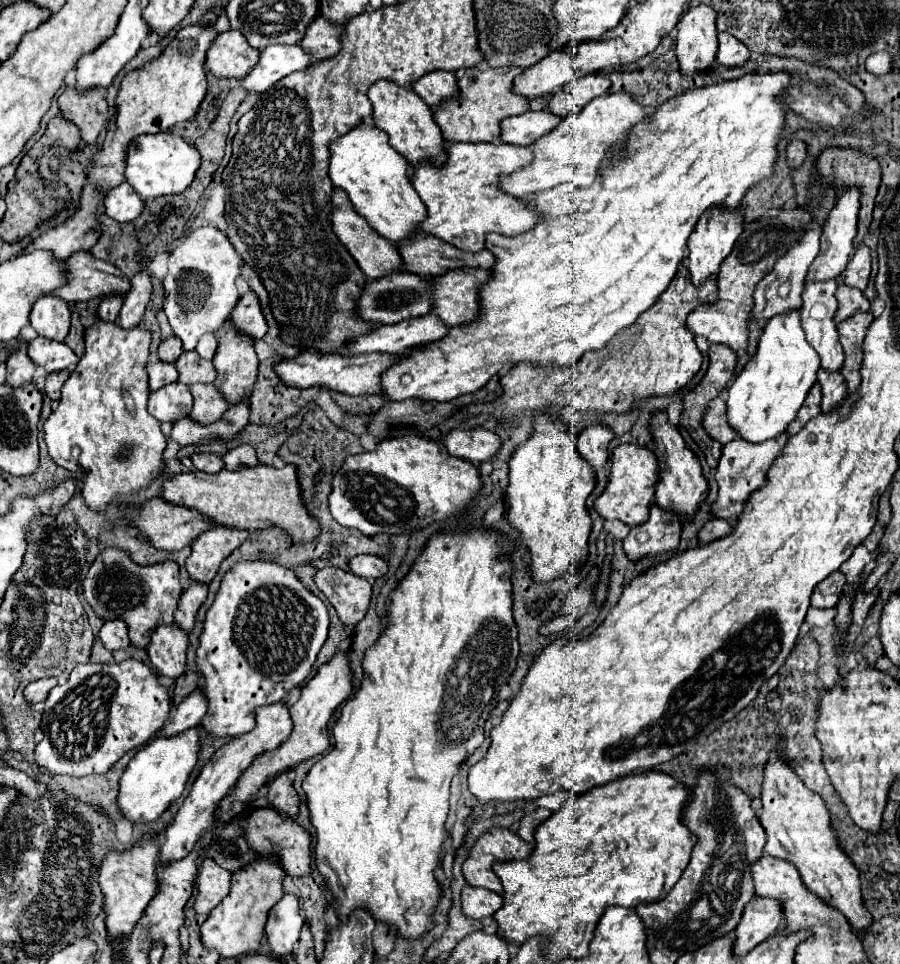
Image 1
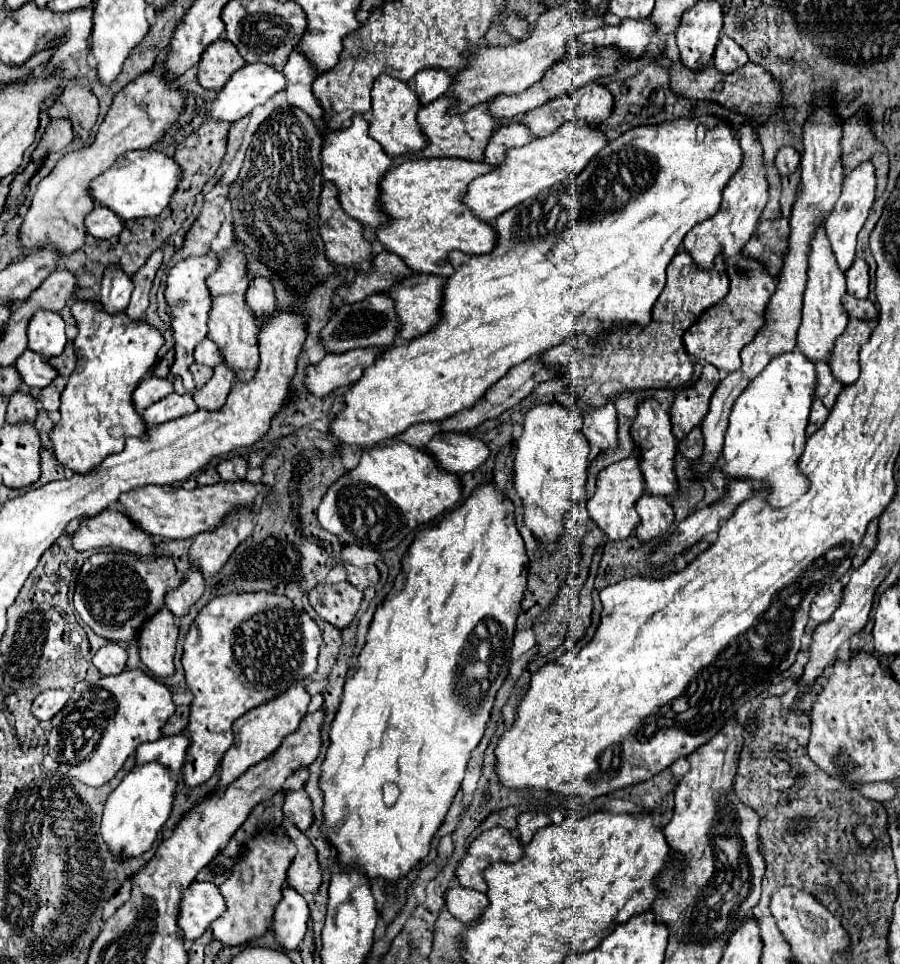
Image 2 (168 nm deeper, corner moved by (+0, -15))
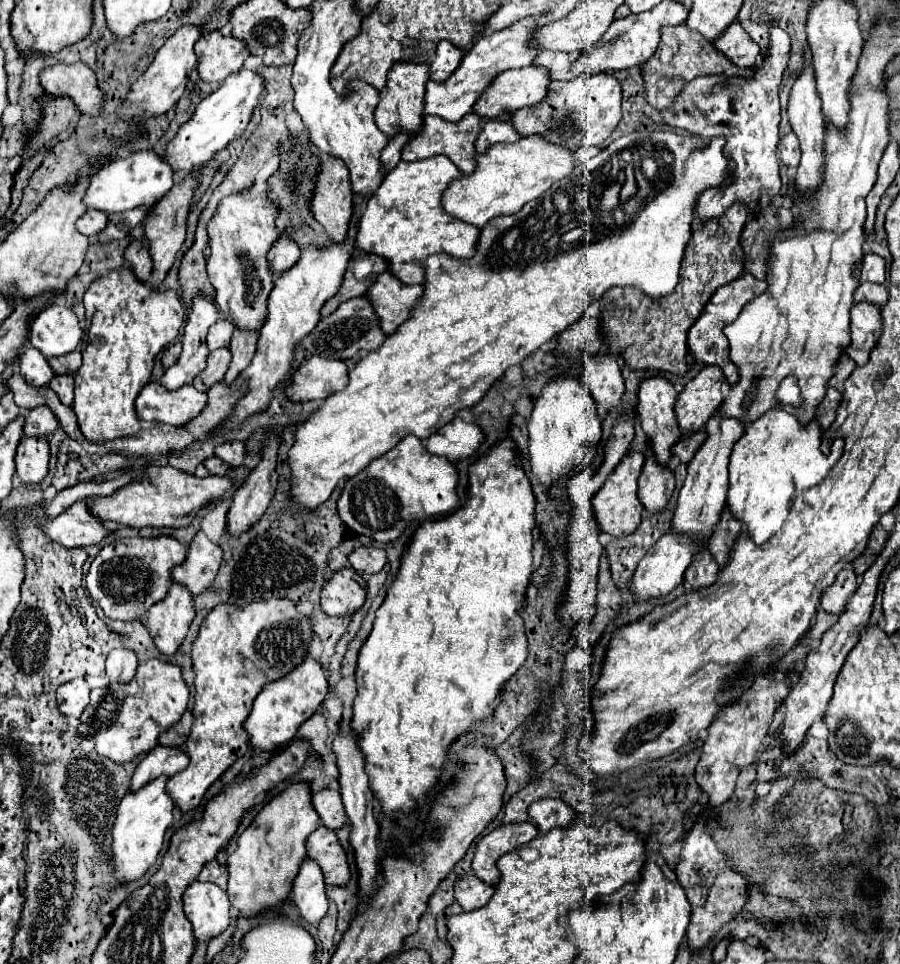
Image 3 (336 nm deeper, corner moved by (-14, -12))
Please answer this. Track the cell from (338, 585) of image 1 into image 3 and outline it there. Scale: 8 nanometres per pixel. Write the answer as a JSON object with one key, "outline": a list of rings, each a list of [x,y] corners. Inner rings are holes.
{"outline":[[[342,568],[324,584],[320,604],[328,616],[352,616],[362,608],[366,596],[366,580],[352,568]]]}

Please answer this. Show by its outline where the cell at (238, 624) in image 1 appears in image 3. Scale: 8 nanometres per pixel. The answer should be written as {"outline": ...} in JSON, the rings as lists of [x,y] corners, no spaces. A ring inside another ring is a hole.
{"outline":[[[268,598],[240,608],[236,608],[234,604],[218,604],[216,608],[212,608],[212,612],[206,616],[206,620],[200,626],[196,640],[192,642],[196,696],[192,710],[194,726],[190,738],[186,740],[186,754],[190,756],[190,766],[178,776],[172,776],[168,780],[168,792],[180,810],[196,808],[204,792],[210,788],[210,784],[222,772],[226,772],[238,758],[244,756],[248,744],[246,744],[246,734],[242,732],[242,724],[252,710],[254,698],[262,692],[266,684],[288,676],[296,666],[304,662],[310,650],[312,636],[314,636],[312,620],[300,614],[296,610],[296,604],[288,598]]]}

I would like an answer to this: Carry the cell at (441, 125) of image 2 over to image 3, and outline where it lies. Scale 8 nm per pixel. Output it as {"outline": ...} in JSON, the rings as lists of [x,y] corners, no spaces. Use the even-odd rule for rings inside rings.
{"outline":[[[476,112],[466,114],[458,122],[448,122],[438,116],[424,116],[424,130],[420,136],[412,138],[404,148],[402,148],[402,158],[404,160],[424,160],[432,158],[438,154],[448,156],[464,174],[472,174],[476,170],[476,138],[482,132],[482,118]]]}

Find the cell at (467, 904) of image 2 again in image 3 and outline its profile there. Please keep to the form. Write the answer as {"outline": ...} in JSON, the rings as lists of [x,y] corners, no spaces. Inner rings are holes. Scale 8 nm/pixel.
{"outline":[[[474,874],[462,876],[456,884],[456,900],[464,908],[464,912],[472,912],[486,906],[492,896],[494,888],[478,880]]]}

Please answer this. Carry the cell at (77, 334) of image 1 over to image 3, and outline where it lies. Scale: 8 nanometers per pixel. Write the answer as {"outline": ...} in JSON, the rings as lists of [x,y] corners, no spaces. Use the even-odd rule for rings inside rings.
{"outline":[[[74,350],[66,356],[50,358],[48,362],[56,374],[76,374],[76,370],[82,366],[82,354],[80,354],[80,350]]]}

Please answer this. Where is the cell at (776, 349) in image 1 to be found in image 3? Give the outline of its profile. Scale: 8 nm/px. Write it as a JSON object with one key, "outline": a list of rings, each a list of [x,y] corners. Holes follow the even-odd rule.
{"outline":[[[786,376],[780,382],[776,400],[778,408],[774,406],[750,426],[746,426],[742,438],[734,444],[728,466],[730,490],[726,504],[730,504],[734,516],[744,522],[756,544],[764,544],[770,536],[774,536],[786,522],[798,492],[810,490],[820,484],[836,464],[820,450],[824,438],[818,420],[814,418],[802,424],[796,414],[786,410],[786,406],[798,408],[802,404],[802,394],[794,376]]]}

